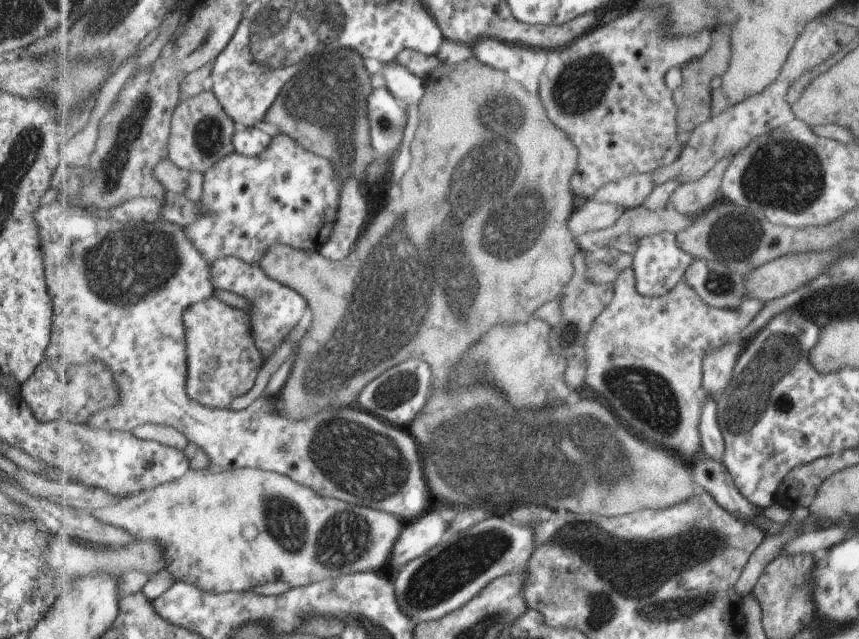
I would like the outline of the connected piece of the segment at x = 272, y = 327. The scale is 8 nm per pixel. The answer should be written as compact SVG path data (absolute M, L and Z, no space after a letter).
M225 256L217 259L211 266L212 281L216 290L229 291L250 300L250 323L257 348L263 357L273 356L283 344L283 340L288 338L308 312L307 300L297 294L296 290L267 276L259 263L246 263L237 257Z

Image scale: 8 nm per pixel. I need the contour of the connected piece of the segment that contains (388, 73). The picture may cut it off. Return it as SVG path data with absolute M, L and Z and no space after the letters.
M397 60L384 64L379 73L383 76L391 94L393 94L403 108L419 106L419 102L421 102L421 98L425 94L422 78L415 76Z

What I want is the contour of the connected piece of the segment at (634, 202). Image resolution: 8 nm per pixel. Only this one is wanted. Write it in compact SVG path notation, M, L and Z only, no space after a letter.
M651 173L631 175L600 188L593 198L597 202L618 204L625 209L634 209L643 206L654 190L655 184Z

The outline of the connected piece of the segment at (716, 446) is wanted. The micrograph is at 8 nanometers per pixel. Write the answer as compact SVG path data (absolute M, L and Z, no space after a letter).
M703 396L704 409L700 431L702 434L702 450L710 459L722 462L724 442L723 433L718 423L717 398Z

